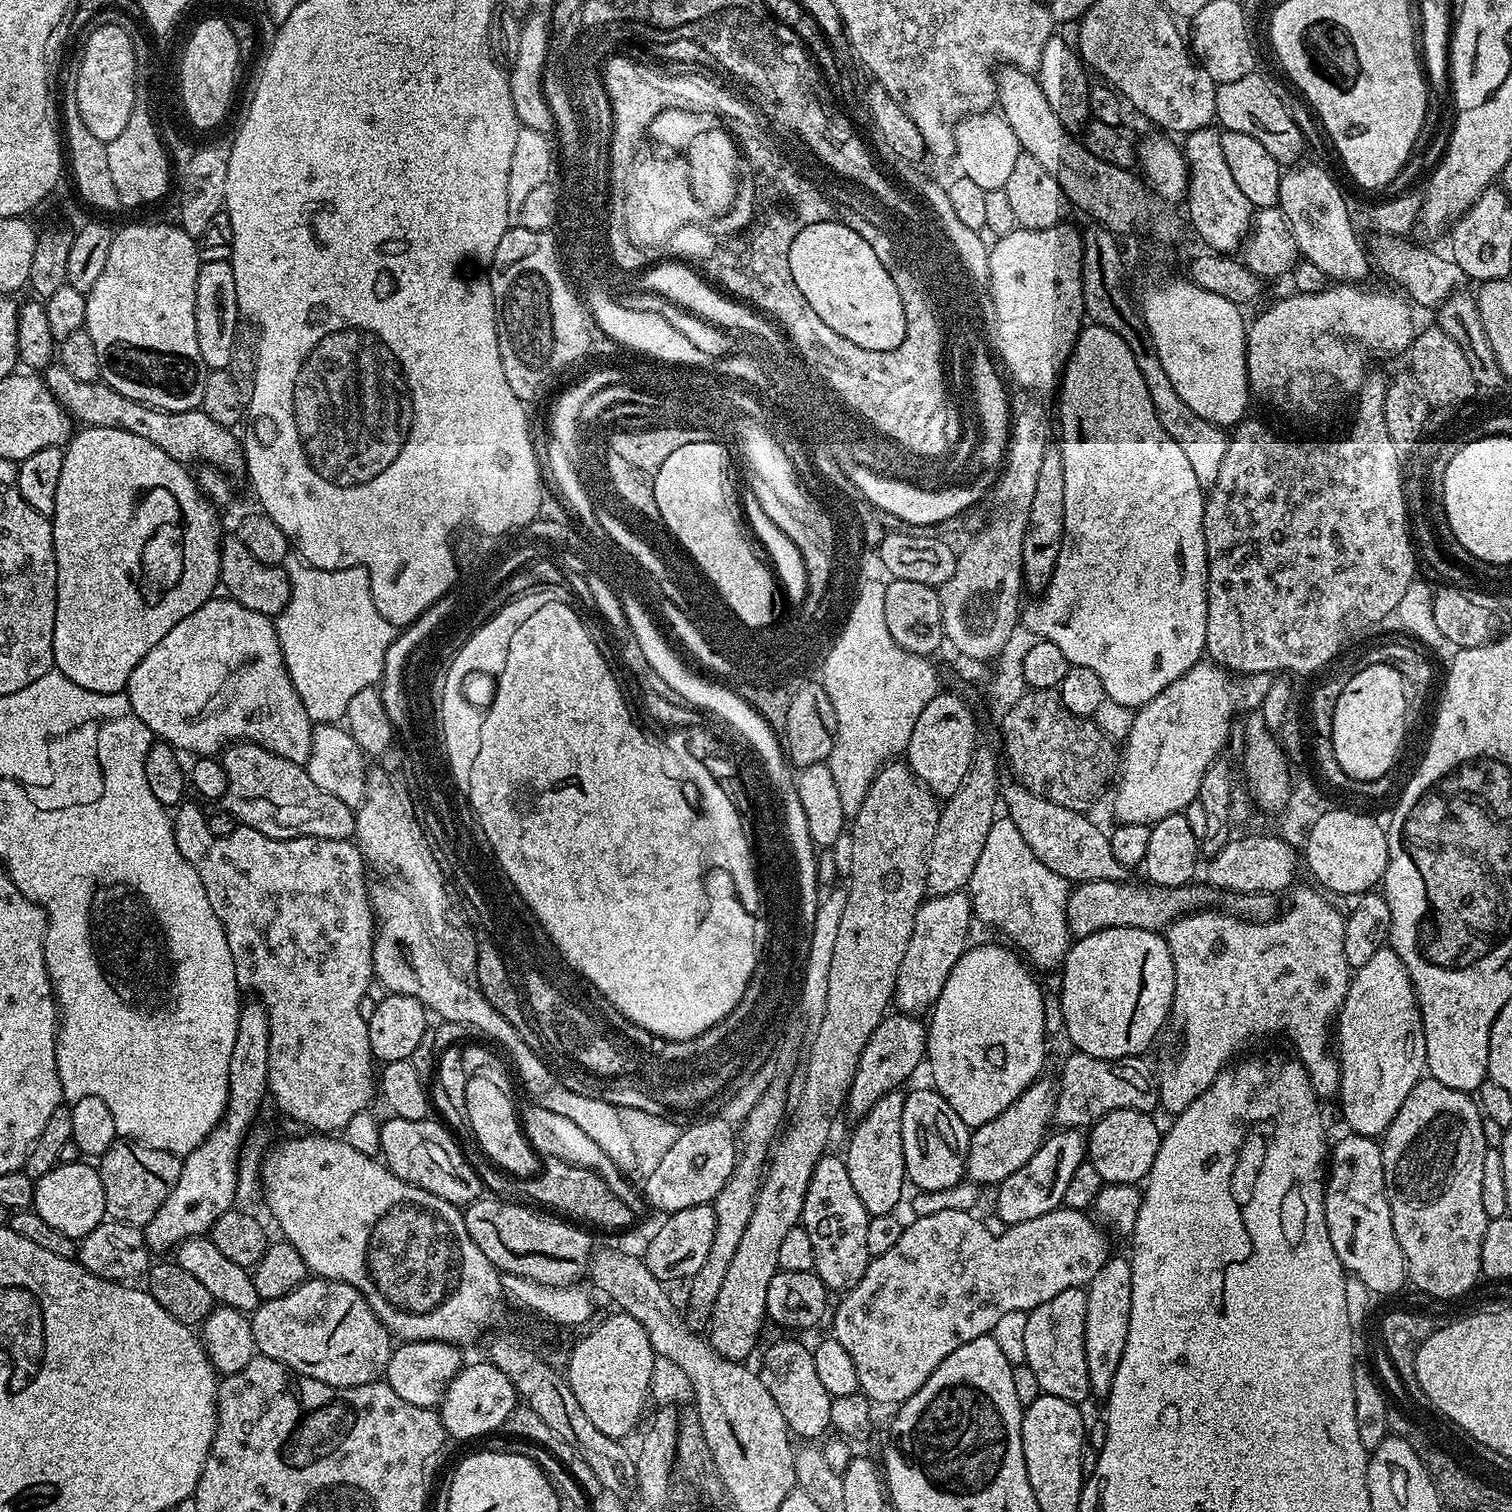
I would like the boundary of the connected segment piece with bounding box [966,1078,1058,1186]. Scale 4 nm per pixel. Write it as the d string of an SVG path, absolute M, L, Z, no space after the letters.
M1047 1078L1035 1080L998 1118L986 1122L971 1133L968 1141L967 1179L979 1186L998 1186L1014 1170L1022 1170L1030 1158L1040 1149L1040 1144L1049 1135L1056 1115L1056 1094L1058 1088Z

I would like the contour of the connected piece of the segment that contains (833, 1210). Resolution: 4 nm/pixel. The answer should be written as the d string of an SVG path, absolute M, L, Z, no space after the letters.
M826 1154L823 1156L808 1183L802 1227L806 1230L806 1234L810 1234L810 1243L814 1245L815 1274L818 1278L822 1278L824 1285L833 1293L847 1292L860 1281L862 1274L866 1274L866 1266L870 1259L866 1250L868 1218L866 1206L862 1206L862 1201L858 1199L858 1194L854 1191L854 1185L850 1182L850 1174L846 1170L843 1159L839 1155Z

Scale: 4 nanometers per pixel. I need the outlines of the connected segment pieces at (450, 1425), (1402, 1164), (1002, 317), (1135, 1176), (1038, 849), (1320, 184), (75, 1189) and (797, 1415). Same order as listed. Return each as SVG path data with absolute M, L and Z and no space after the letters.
M489 1362L465 1363L444 1391L438 1411L440 1420L444 1423L445 1433L451 1439L453 1436L456 1440L472 1440L475 1436L484 1438L489 1434L499 1433L517 1406L517 1390L498 1366Z
M1421 1078L1410 1090L1406 1102L1398 1110L1394 1122L1385 1130L1382 1137L1382 1166L1384 1167L1384 1192L1388 1196L1388 1205L1390 1214L1394 1222L1394 1234L1398 1238L1398 1246L1402 1246L1404 1263L1406 1265L1406 1276L1420 1292L1425 1292L1428 1296L1437 1296L1440 1300L1452 1300L1455 1296L1464 1296L1476 1284L1476 1279L1481 1279L1480 1255L1482 1254L1482 1238L1486 1234L1488 1225L1488 1215L1482 1207L1482 1161L1486 1159L1490 1147L1490 1141L1484 1137L1484 1128L1486 1129L1486 1120L1482 1115L1477 1101L1467 1092L1459 1092L1450 1086L1442 1086L1442 1082L1431 1078Z
M1061 222L1046 230L1030 230L1017 226L1010 234L995 241L986 267L989 270L994 323L994 345L998 356L1004 359L1008 372L1028 391L1037 397L1057 391L1064 374L1064 365L1072 356L1076 339L1086 320L1082 294L1082 264L1084 238L1081 229L1069 222Z
M1123 1108L1106 1114L1091 1125L1086 1136L1086 1160L1098 1170L1098 1174L1102 1174L1105 1184L1139 1185L1147 1177L1150 1166L1154 1166L1162 1135L1162 1128L1152 1119L1149 1113Z
M1005 783L1002 788L1002 804L1008 807L1007 819L1018 826L1018 834L1022 834L1026 846L1034 850L1034 858L1038 858L1042 866L1050 866L1054 874L1076 884L1125 879L1126 869L1114 858L1109 833L1103 832L1091 820L1091 815L1066 810L1066 806L1058 806L1058 802L1034 795L1024 784L1011 783Z
M1304 163L1289 167L1281 175L1278 205L1290 222L1290 230L1294 230L1301 257L1319 266L1329 281L1346 284L1367 281L1364 279L1368 276L1370 256L1356 237L1356 228L1352 225L1343 190L1336 185L1335 178L1326 169Z
M87 1162L79 1164L57 1164L47 1174L35 1181L36 1189L32 1199L32 1208L54 1230L66 1234L71 1240L83 1240L90 1230L106 1219L104 1210L104 1191L102 1178L95 1167Z
M782 1340L770 1345L758 1371L766 1390L770 1390L770 1398L778 1402L778 1410L782 1410L782 1418L786 1418L786 1426L793 1437L805 1436L808 1439L805 1441L812 1442L815 1436L829 1431L833 1397L818 1378L809 1345L799 1344L796 1340Z

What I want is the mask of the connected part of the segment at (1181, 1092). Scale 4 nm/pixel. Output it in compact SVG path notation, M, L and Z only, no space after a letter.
M1293 887L1288 909L1285 912L1283 909L1278 918L1245 920L1243 916L1233 916L1223 910L1205 910L1178 918L1168 927L1166 939L1174 962L1176 987L1170 1024L1180 1031L1180 1053L1176 1060L1158 1072L1160 1108L1163 1111L1171 1114L1184 1112L1186 1106L1197 1100L1214 1078L1218 1078L1220 1071L1229 1067L1231 1060L1228 1059L1259 1036L1285 1036L1292 1043L1297 1052L1293 1053L1307 1070L1317 1097L1335 1097L1339 1093L1340 1062L1330 1047L1330 1037L1348 993L1350 979L1344 945L1345 917L1342 912L1340 916L1323 891L1312 888Z

